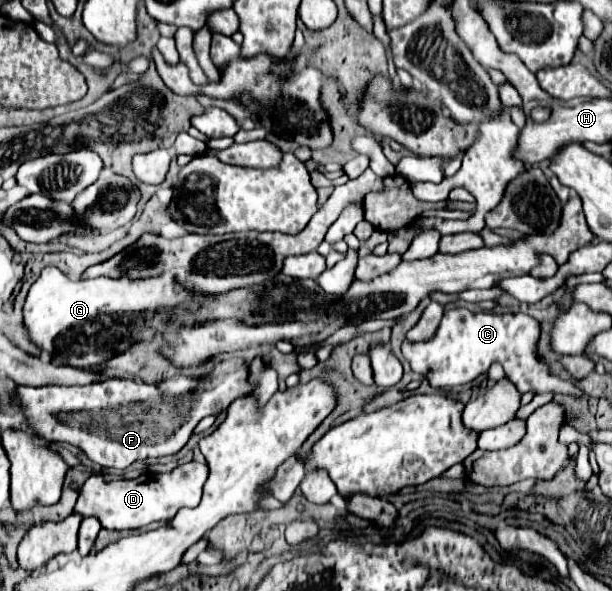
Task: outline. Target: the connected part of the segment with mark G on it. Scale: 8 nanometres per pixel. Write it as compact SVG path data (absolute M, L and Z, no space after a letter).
M573 195L563 205L559 227L549 235L525 235L509 245L481 247L457 255L437 253L429 259L401 261L393 271L371 281L353 279L345 295L327 295L315 279L293 279L283 273L277 273L269 283L259 287L239 287L223 295L203 295L185 289L171 273L161 273L149 279L97 277L71 281L57 267L45 267L41 277L29 289L23 317L31 339L43 351L57 351L57 357L63 359L65 365L93 367L113 359L135 343L151 341L157 333L179 333L179 329L187 325L193 327L197 321L203 323L209 319L237 317L247 325L321 321L339 323L341 327L359 325L369 319L395 319L413 311L433 291L455 295L467 289L491 289L505 277L527 275L535 265L539 265L541 255L551 255L557 265L563 265L575 249L585 247L591 239L593 233L585 223L581 199Z

